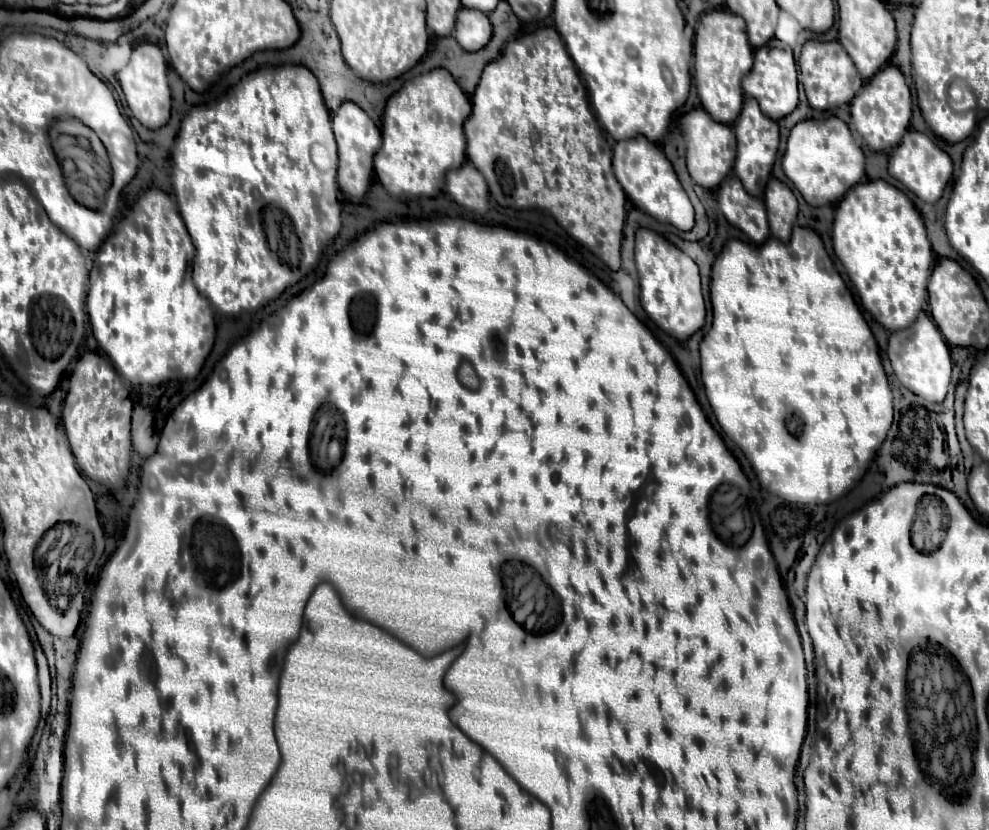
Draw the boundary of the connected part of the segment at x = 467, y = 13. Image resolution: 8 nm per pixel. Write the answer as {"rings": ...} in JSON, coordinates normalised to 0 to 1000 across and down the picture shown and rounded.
{"rings":[[[466,8],[466,16],[462,16],[462,30],[460,30],[460,47],[470,61],[484,61],[492,54],[496,47],[496,28],[494,20],[482,11],[470,11]]]}

